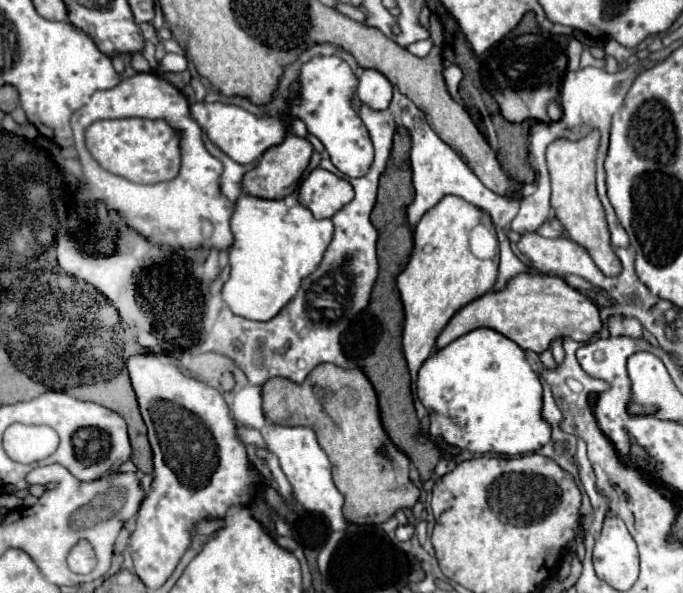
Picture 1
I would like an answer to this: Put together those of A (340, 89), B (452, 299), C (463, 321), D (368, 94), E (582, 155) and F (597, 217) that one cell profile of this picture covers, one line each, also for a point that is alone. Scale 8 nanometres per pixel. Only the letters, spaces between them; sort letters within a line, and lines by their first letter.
A
B
C
D
E F

